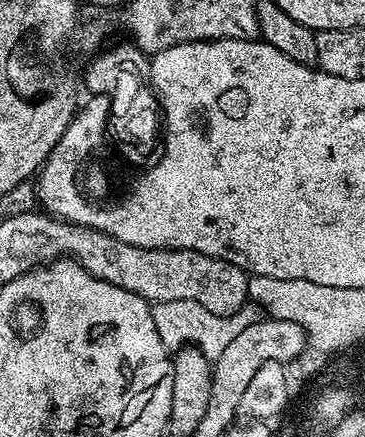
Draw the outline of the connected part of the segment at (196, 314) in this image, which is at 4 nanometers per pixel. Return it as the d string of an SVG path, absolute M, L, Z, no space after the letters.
M178 299L172 302L154 303L151 307L153 322L157 327L162 344L169 350L178 350L182 347L199 347L212 364L217 358L221 358L222 351L229 346L248 326L256 325L264 319L265 313L262 306L257 303L248 302L243 304L241 310L233 315L217 315L205 306L197 302Z

